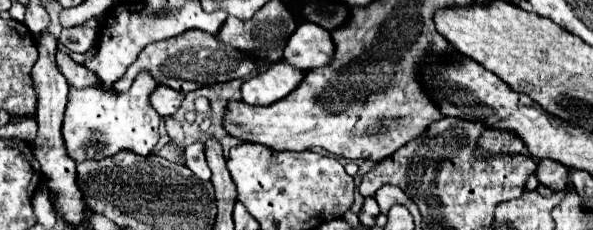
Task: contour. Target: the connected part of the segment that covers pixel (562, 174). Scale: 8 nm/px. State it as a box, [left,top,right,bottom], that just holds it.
[536,161,570,189]

